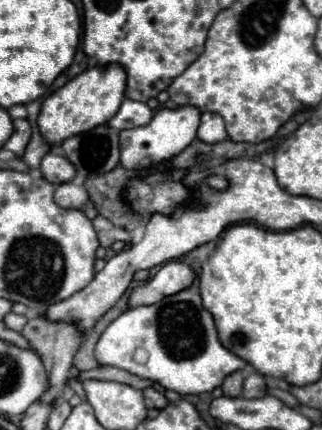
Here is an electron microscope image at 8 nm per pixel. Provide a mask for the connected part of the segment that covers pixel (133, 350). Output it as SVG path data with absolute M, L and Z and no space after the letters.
M196 285L154 305L124 311L98 339L96 361L130 371L142 379L152 379L180 395L210 393L220 387L230 373L246 367L238 355L232 355L220 345L214 319L204 311Z

